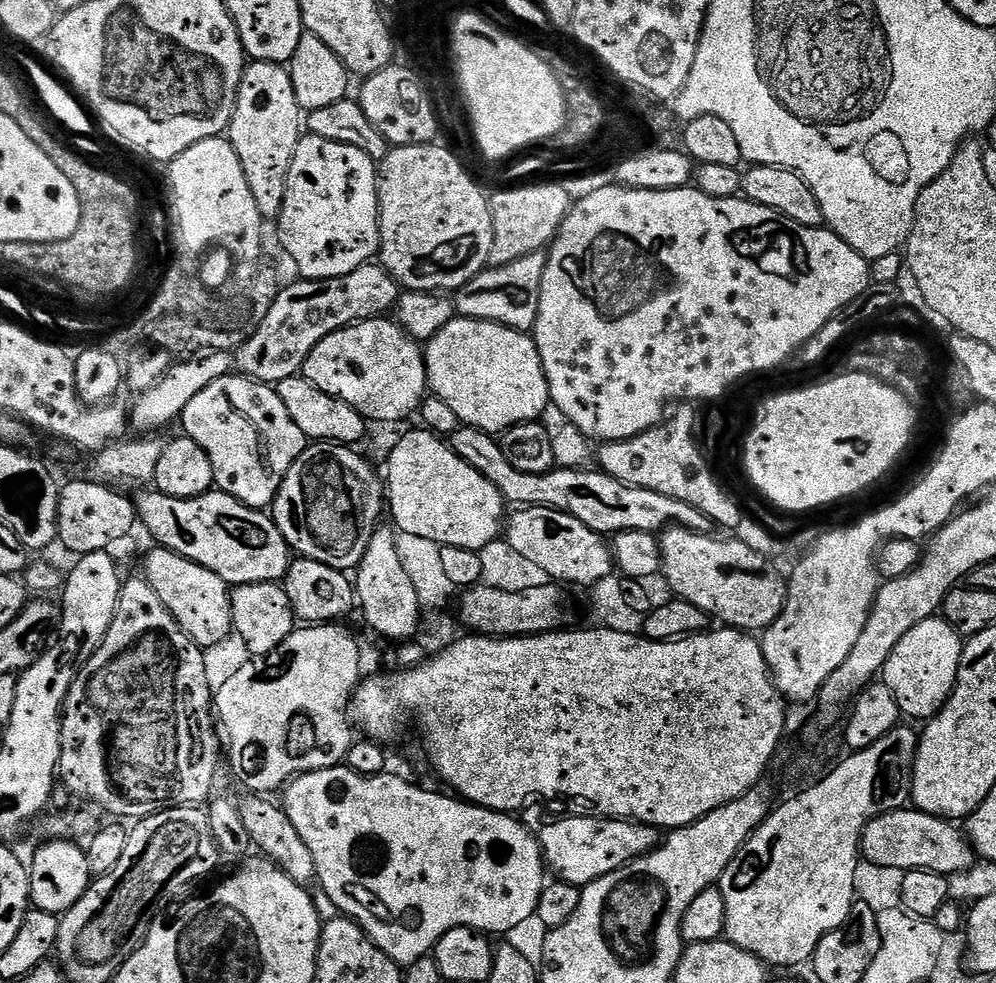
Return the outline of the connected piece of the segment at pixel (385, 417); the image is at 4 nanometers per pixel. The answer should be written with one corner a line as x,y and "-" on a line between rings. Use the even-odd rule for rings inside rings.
392,318
364,320
361,324
352,324
349,328
330,333
318,342
318,346
314,346
314,350
310,350
302,374
314,382
318,390
326,390
326,394
354,406
354,410
358,410
368,422
381,420
384,424
392,424
395,420
406,419
411,412
413,415
419,409
420,401
429,391
421,341
414,339

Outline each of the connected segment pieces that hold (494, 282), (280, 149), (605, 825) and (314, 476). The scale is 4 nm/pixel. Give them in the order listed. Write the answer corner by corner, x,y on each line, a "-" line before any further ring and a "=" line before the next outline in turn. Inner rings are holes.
535,252
506,266
485,268
477,276
470,278
470,282
455,289
457,317
465,320
485,320
500,324
504,328
513,328
522,334
531,333
536,327
542,274
546,270
547,261
544,252
=
249,63
238,86
238,98
226,139
242,162
246,182
250,182
250,194
254,194
254,202
258,202
258,210
265,221
275,221
284,205
290,166
302,139
300,126
302,130
302,109
298,106
298,98
294,98
294,82
287,67
=
576,814
580,816
564,816
561,820
552,820
540,829
535,829
534,835
540,841
540,851
544,853
544,863
549,873
553,872
556,880
565,880
567,884
583,886
593,884
598,878
618,870
638,856
644,856
661,843
662,836
657,829
648,824
638,824
630,820
613,820
591,814
=
331,442
309,443
298,462
290,466
270,509
293,553
341,570
359,565
383,512
385,515
386,488
381,473
379,476
356,450

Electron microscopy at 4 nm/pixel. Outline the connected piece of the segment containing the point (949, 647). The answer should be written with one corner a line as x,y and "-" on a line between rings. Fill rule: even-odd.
943,618
918,622
914,630
894,646
890,658
884,663
882,683
890,686
894,702
898,702
901,713
912,720
927,722
940,712
956,686
956,675
964,653
962,638

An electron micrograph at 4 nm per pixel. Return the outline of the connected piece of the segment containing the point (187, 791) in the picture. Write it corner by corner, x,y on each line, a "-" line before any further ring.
143,575
132,576
129,580
127,577
120,585
120,597
114,614
114,622
110,622
110,630
106,630
106,638
102,638
102,642
94,650
92,657
80,665
68,691
68,697
64,703
64,715
60,717
59,779
68,788
70,796
76,800
89,800
90,803
113,812
116,815
113,817
116,818
124,818
120,816
143,818
152,816
156,812
164,812
167,808
203,805
213,795
212,787
216,784
216,771
220,768
220,756
222,760
222,740
218,735
217,725
214,723
214,692
206,682
203,651
200,645
194,644
178,626
170,610
166,610
162,598
154,594
154,586
150,586
148,579

